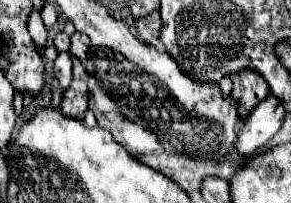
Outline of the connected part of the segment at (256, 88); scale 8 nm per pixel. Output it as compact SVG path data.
M239 70L233 74L233 96L239 100L239 114L245 118L267 94L269 84L255 70Z

